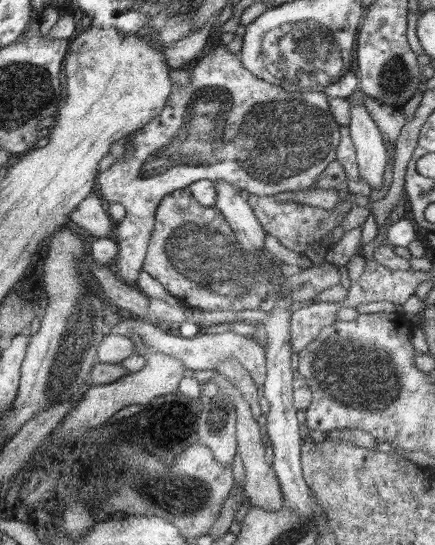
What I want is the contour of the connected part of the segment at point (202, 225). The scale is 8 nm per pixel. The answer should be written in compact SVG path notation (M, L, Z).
M176 190L165 195L159 203L157 221L150 245L147 247L146 263L143 270L160 282L170 295L189 307L202 311L239 311L256 310L268 303L268 293L272 290L268 275L264 273L264 263L256 255L248 255L244 244L240 243L234 229L218 207L204 207L191 192Z

